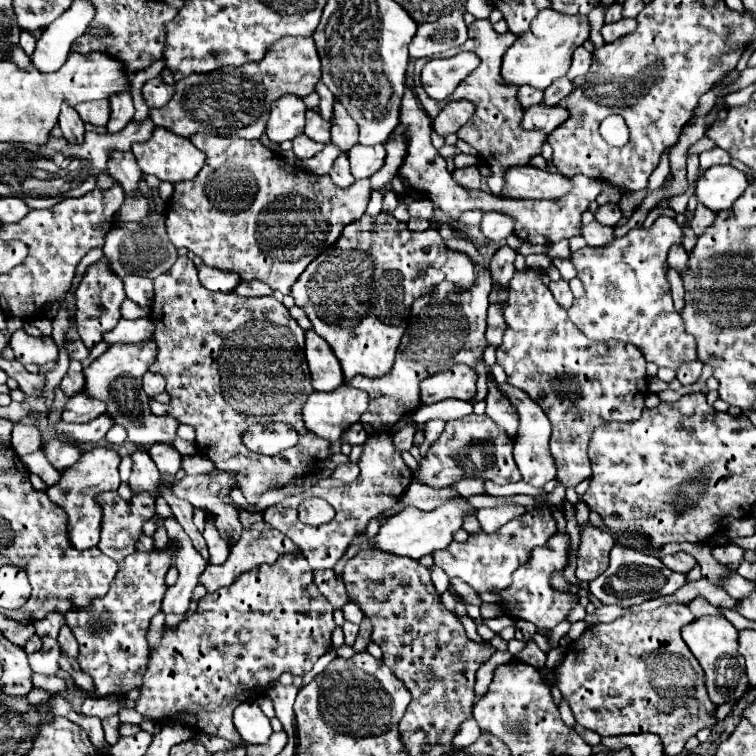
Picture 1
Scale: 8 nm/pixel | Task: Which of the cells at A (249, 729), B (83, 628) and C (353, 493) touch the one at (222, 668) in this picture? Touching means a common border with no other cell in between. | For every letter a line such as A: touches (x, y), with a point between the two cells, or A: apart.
A: touches (232, 717)
B: touches (145, 667)
C: touches (307, 560)

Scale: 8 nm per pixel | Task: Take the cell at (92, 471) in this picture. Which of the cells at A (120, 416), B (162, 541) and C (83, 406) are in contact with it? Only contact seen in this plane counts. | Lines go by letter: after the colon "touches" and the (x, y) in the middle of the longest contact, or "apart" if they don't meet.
A: apart
B: apart
C: apart

